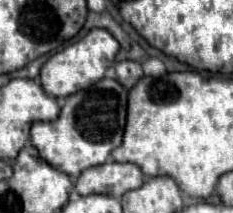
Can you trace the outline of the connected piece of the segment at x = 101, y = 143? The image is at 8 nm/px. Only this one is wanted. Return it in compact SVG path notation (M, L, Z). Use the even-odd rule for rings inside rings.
M102 79L96 85L66 97L62 113L56 121L32 125L32 145L38 149L40 157L62 169L66 175L80 175L84 169L106 163L108 155L122 143L126 127L128 91L116 79ZM118 97L120 97L120 117L118 117Z

